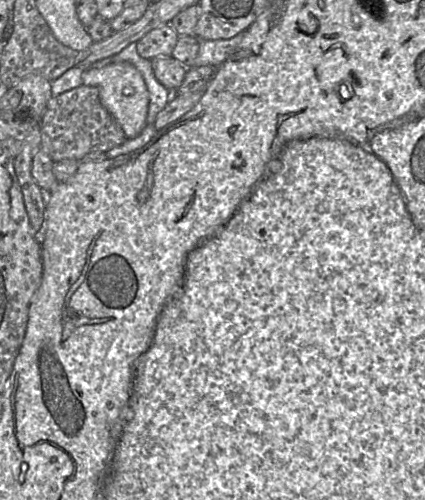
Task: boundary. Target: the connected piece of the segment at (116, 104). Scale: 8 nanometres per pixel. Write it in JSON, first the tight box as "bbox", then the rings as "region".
{"bbox":[82,62,149,139],"region":[[[128,62],[88,68],[83,72],[82,85],[96,87],[103,107],[116,119],[128,139],[137,137],[147,125],[149,92],[140,71]]]}

